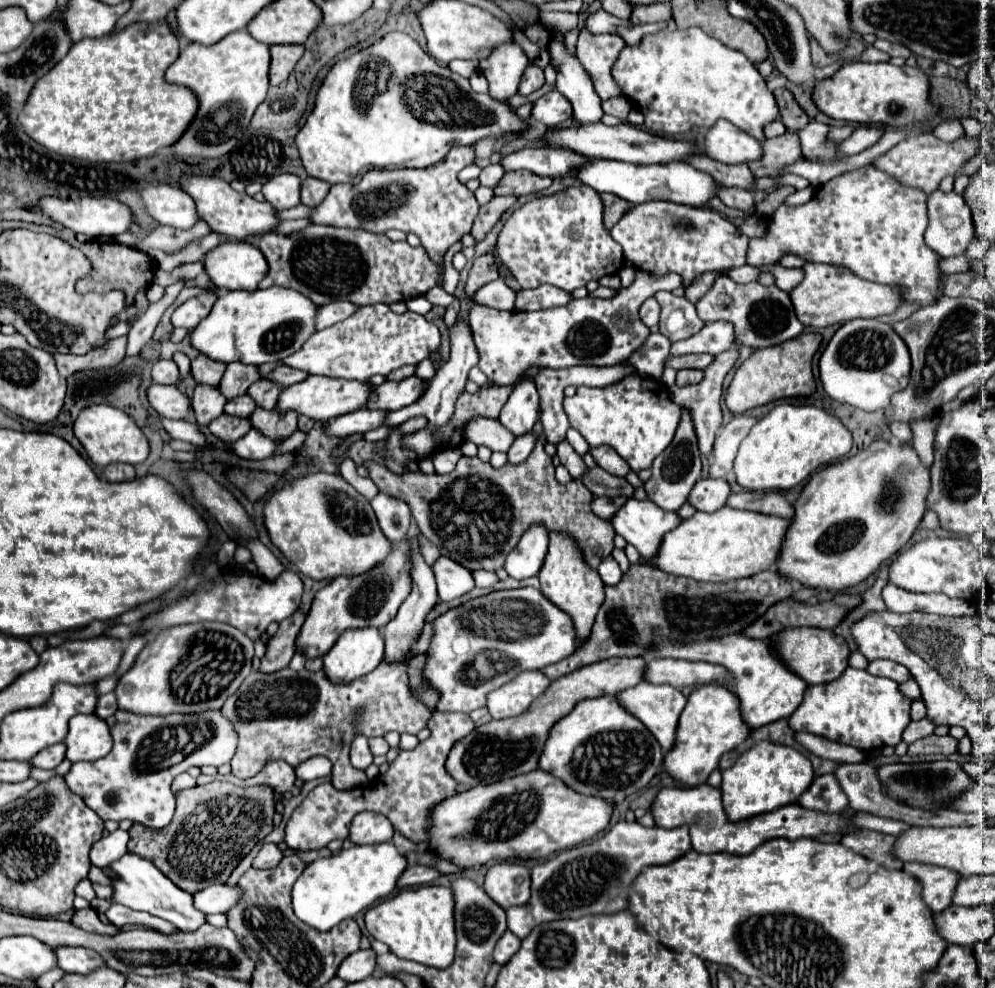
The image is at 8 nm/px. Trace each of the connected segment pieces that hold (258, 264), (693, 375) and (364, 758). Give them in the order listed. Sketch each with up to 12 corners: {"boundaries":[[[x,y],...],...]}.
{"boundaries":[[[220,243],[204,255],[218,289],[254,291],[268,273],[260,249]],[[680,371],[676,385],[696,385],[704,379],[702,371]],[[360,733],[352,739],[350,761],[358,769],[372,763],[368,739]]]}

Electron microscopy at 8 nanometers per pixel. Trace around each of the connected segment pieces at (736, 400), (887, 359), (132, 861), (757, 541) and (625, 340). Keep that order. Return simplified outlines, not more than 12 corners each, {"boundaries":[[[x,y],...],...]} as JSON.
{"boundaries":[[[818,333],[754,351],[726,391],[740,415],[816,391]],[[876,319],[842,323],[818,361],[824,391],[888,407],[910,353]],[[126,853],[110,863],[112,899],[196,931],[204,915],[148,859]],[[694,513],[646,563],[696,581],[774,567],[788,521]],[[636,271],[612,299],[532,313],[468,299],[480,369],[618,365],[650,335],[644,299],[680,275]]]}

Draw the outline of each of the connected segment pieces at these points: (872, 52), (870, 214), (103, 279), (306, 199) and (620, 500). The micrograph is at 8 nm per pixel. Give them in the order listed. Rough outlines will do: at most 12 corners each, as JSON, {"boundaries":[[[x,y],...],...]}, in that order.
{"boundaries":[[[868,47],[860,57],[863,62],[887,62],[890,55]],[[868,165],[780,205],[747,263],[798,255],[942,297],[926,193]],[[84,243],[92,273],[80,293],[122,289],[126,305],[148,287],[156,263],[120,243]],[[306,177],[300,187],[302,205],[324,201],[330,185]],[[594,497],[590,505],[598,517],[610,517],[624,505],[624,497]]]}

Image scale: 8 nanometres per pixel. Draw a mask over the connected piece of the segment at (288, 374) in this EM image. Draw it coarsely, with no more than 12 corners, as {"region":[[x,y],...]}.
{"region":[[278,365],[266,379],[282,387],[304,381],[304,371]]}

